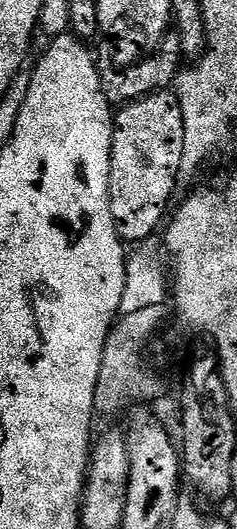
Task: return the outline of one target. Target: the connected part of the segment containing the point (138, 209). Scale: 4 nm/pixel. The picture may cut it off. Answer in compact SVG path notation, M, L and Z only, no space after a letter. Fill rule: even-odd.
M172 90L157 91L136 99L116 112L111 145L109 200L111 217L115 217L117 232L126 244L136 245L152 240L157 226L158 231L162 226L170 210L169 202L177 191L177 179L182 178L184 136L183 109Z

